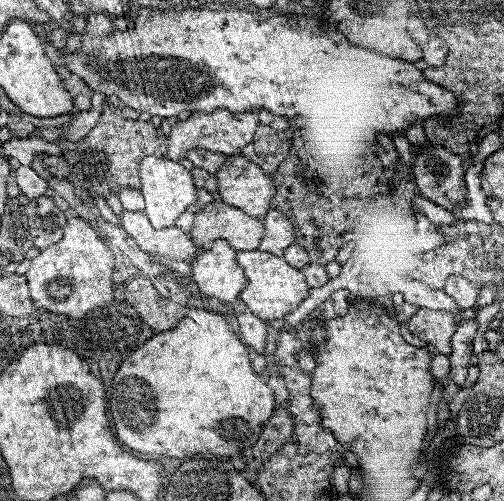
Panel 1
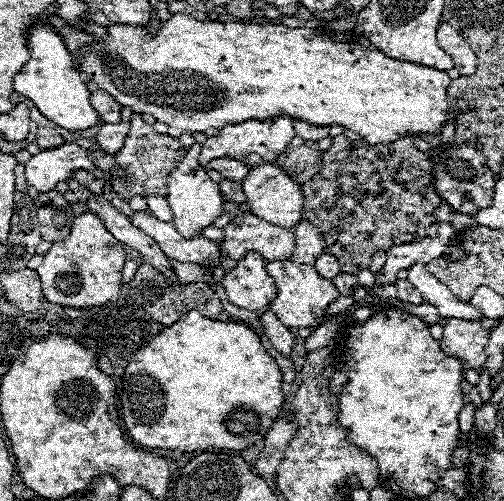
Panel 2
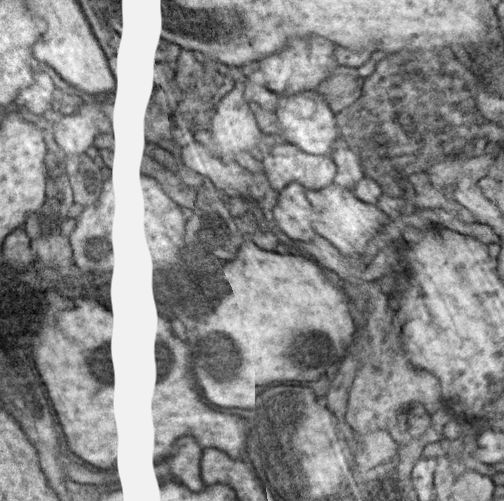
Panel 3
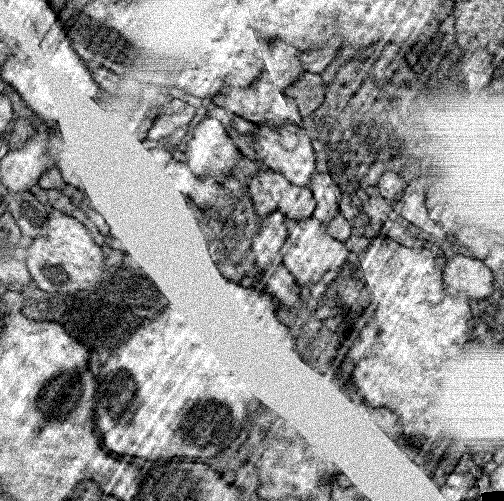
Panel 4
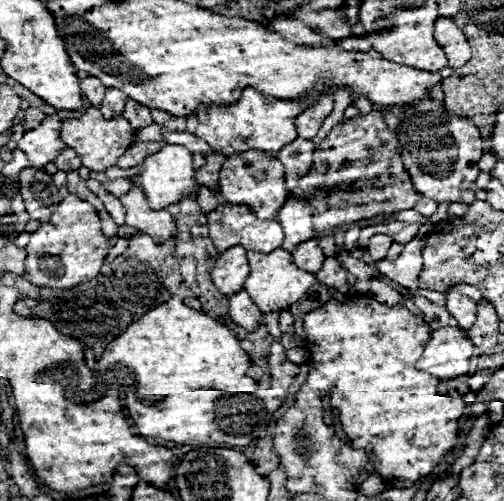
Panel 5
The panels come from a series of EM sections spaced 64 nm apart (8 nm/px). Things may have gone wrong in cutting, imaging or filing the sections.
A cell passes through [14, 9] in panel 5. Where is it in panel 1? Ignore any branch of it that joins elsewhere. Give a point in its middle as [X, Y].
[27, 77]

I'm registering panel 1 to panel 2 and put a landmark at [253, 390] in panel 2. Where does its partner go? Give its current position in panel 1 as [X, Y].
[241, 395]

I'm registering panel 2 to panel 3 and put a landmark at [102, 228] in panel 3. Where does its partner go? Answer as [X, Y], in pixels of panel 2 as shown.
[71, 261]

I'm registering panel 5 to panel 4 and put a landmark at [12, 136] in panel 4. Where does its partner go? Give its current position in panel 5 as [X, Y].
[26, 122]

